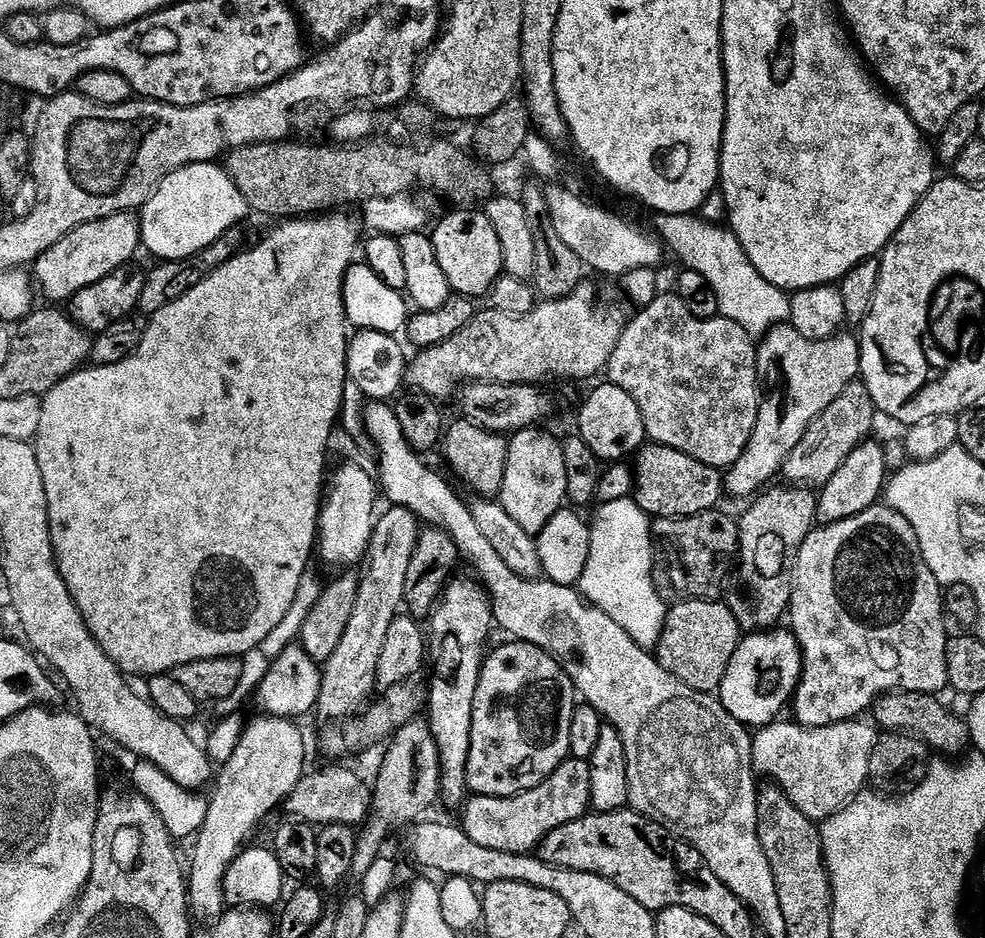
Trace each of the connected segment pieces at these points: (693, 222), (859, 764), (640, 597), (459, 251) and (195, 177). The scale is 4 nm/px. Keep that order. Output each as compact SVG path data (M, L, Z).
M663 215L661 217L661 239L680 254L683 265L692 265L693 269L705 275L715 289L719 299L719 315L728 319L747 320L751 331L765 332L777 324L787 323L791 319L791 295L768 282L750 262L740 239L729 227L716 226L702 220L699 216Z
M857 718L817 728L795 722L763 725L757 731L760 733L752 736L753 765L763 775L765 772L773 776L776 779L773 781L784 788L802 814L823 822L842 811L855 796L865 791L869 783L870 758L874 754L878 732L871 723L864 722Z
M635 499L603 502L599 505L596 517L591 517L590 558L586 558L586 570L582 570L578 588L585 599L600 607L618 626L622 626L638 642L638 646L652 650L662 638L664 623L667 620L669 605L664 604L652 577L652 552L654 556L654 524L647 512Z
M460 206L457 212L448 212L440 220L436 232L431 233L442 270L450 282L453 293L461 296L481 298L493 291L505 271L502 242L494 222L482 210L476 212L472 206Z
M215 162L207 164L191 164L185 168L174 170L160 183L158 190L142 209L140 243L143 251L157 256L157 261L185 260L210 246L210 242L218 242L226 230L237 227L244 215L249 215L248 199L233 180L227 167L220 168Z

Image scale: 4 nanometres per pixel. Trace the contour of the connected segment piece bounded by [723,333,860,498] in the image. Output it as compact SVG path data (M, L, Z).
M798 333L794 340L802 339L802 352L792 352L796 356L778 360L756 358L756 370L760 373L763 387L776 391L780 398L780 408L763 409L746 450L742 450L738 462L734 462L723 477L727 495L752 498L761 490L767 489L775 481L772 479L783 473L784 463L811 424L838 398L838 394L845 390L846 386L858 380L860 342L855 335L844 335L833 335L826 340L811 340Z

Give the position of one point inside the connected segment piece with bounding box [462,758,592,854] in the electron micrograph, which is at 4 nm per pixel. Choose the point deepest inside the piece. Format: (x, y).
(520, 823)

